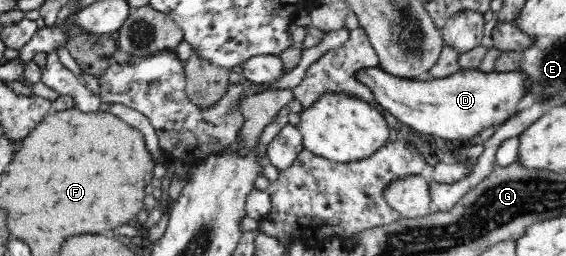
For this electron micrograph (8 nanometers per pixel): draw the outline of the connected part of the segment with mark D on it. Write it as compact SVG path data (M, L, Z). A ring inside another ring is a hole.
M365 68L357 77L367 84L377 102L383 108L387 108L397 119L411 126L423 134L432 134L438 140L460 140L468 142L477 136L485 128L500 126L507 120L511 120L519 112L519 102L529 94L529 75L523 69L512 71L497 71L493 69L483 72L477 69L464 69L441 79L421 82L413 78L398 77L383 71L381 68Z

